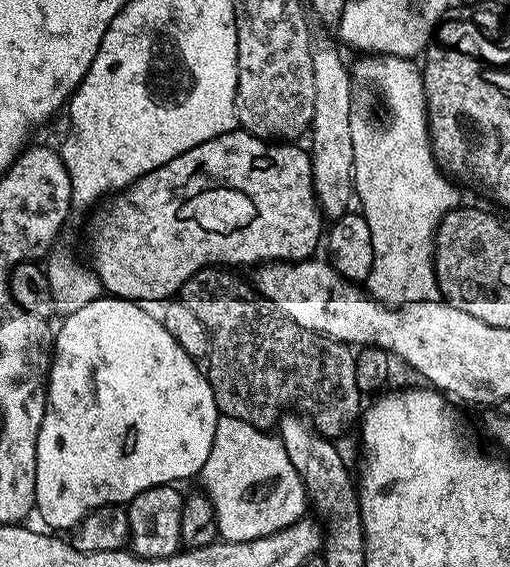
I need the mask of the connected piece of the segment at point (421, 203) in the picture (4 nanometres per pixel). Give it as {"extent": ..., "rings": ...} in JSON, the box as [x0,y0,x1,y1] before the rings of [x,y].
{"extent":[350,54,457,306],"rings":[[[364,54],[359,57],[360,60],[355,65],[351,65],[350,71],[354,77],[355,83],[369,84],[372,88],[380,91],[380,96],[384,99],[384,104],[388,107],[388,117],[385,118],[384,124],[376,121],[376,116],[368,108],[353,107],[350,114],[350,139],[354,141],[354,178],[352,186],[354,189],[355,199],[360,200],[359,207],[370,226],[370,238],[374,242],[374,258],[372,259],[372,269],[366,281],[366,291],[374,300],[389,306],[403,306],[413,302],[432,302],[437,299],[438,289],[436,287],[436,271],[432,265],[432,254],[434,251],[434,241],[436,238],[436,227],[442,222],[442,218],[453,208],[457,207],[456,188],[451,179],[442,171],[439,164],[436,163],[436,155],[432,153],[432,139],[428,133],[428,107],[426,106],[426,94],[424,93],[424,78],[422,68],[415,59],[407,60],[397,56],[377,56],[375,54]]]}

